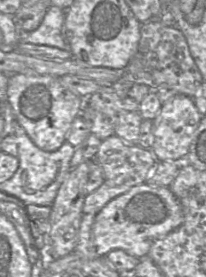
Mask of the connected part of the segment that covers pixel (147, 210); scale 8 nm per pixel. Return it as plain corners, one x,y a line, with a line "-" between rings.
140,184
108,202
97,214
84,259
105,257
117,249
138,259
145,258
152,244
179,227
182,221
181,204
169,187

